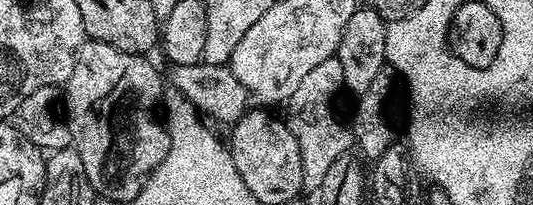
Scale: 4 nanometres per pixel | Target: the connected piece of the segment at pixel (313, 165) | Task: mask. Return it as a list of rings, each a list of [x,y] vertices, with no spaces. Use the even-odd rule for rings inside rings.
[[[338,57],[321,61],[321,65],[309,69],[309,73],[293,89],[291,98],[285,104],[285,122],[287,128],[293,133],[293,137],[299,146],[299,156],[301,157],[301,172],[308,175],[312,181],[318,181],[337,161],[337,157],[348,154],[353,147],[353,135],[341,120],[335,116],[335,111],[331,108],[331,98],[343,87],[343,74],[341,73],[341,61]]]

